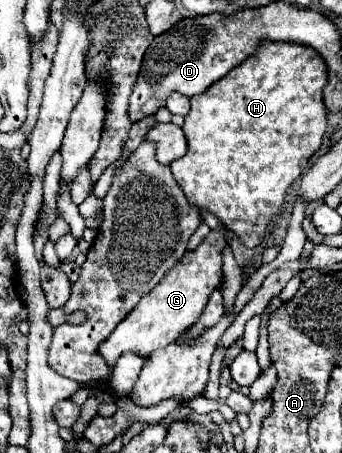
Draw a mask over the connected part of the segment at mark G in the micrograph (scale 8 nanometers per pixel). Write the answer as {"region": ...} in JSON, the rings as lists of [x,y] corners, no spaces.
{"region":[[[223,227],[211,231],[195,251],[187,251],[183,259],[167,271],[167,275],[153,291],[141,297],[135,309],[115,327],[109,339],[105,339],[97,349],[97,353],[109,367],[115,367],[117,359],[127,351],[135,351],[141,357],[149,357],[153,351],[173,343],[177,335],[181,335],[191,323],[197,321],[197,317],[205,309],[209,293],[217,287],[217,281],[221,281],[221,249],[225,247],[225,243],[227,237]]]}

